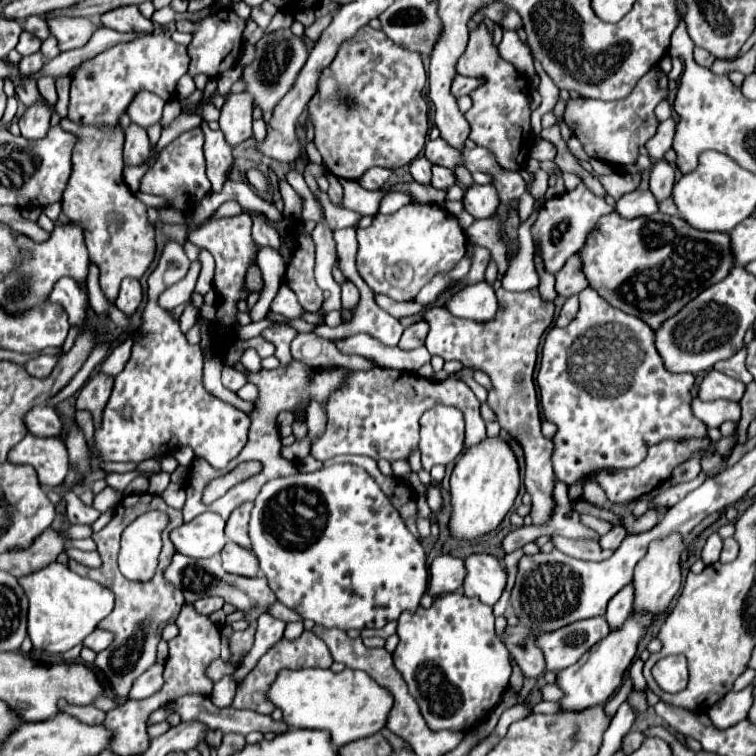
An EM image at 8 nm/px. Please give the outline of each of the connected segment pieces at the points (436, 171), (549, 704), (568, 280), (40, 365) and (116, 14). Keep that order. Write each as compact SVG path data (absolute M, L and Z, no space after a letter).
M432 166L432 180L430 184L434 188L450 188L456 184L454 180L454 172L450 168L444 168L444 166Z
M542 701L537 705L532 707L533 713L539 714L555 714L560 710L560 706L558 702L552 701Z
M574 254L570 260L566 260L566 264L562 266L562 270L556 276L556 292L564 298L572 296L572 294L580 294L588 284L586 284L586 278L582 276L582 270L580 270L580 260L578 260L578 254Z
M40 354L40 356L36 356L36 358L30 358L30 360L24 364L24 368L26 368L30 374L42 378L42 376L48 376L48 374L50 374L50 370L54 368L54 364L56 364L56 356Z
M138 6L114 8L102 14L100 22L118 32L152 32L152 22L140 14Z

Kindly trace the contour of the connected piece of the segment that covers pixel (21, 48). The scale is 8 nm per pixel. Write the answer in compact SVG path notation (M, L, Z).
M24 30L24 32L20 34L20 42L18 42L16 50L18 50L22 56L30 56L30 54L34 54L34 52L40 50L40 44L42 44L40 38L36 38L34 34L30 34L30 32Z

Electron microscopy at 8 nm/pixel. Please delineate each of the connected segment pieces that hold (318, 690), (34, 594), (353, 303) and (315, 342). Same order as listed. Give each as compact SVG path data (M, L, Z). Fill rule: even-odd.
M322 668L280 670L266 692L266 700L282 710L282 720L290 728L328 730L330 742L336 748L380 732L386 726L394 702L392 696L384 692L384 688L378 688L374 680L368 680L364 672L348 668L340 674Z
M52 562L46 568L32 572L18 580L28 596L28 636L34 650L44 650L50 654L64 654L66 650L82 644L82 640L94 632L102 618L106 618L114 608L114 594L100 584L80 578L68 566Z
M346 280L342 284L342 306L344 308L356 308L358 306L358 300L360 300L358 288L350 280Z
M298 332L298 336L290 344L290 352L294 360L300 360L310 368L324 368L324 366L348 368L348 356L334 350L330 340L324 340L314 332Z

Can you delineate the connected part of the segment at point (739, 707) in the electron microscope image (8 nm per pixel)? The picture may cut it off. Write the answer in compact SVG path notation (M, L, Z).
M748 686L746 690L740 690L740 692L726 694L722 700L718 700L708 710L708 718L712 720L712 724L716 728L726 730L746 718L746 712L750 710L750 688L752 686Z

